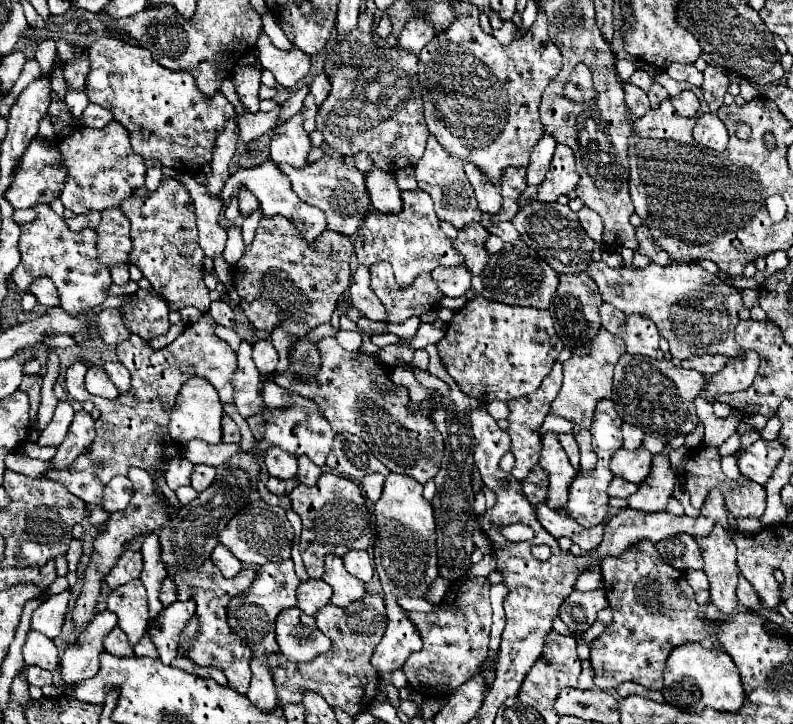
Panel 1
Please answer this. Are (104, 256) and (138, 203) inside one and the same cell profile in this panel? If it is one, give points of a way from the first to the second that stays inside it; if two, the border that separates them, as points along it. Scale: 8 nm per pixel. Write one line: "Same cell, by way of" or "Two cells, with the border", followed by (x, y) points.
Two cells, with the border (120, 207), (121, 210), (124, 210), (124, 213), (127, 215), (127, 218), (129, 218), (131, 223), (130, 235), (132, 240), (132, 255), (130, 265)

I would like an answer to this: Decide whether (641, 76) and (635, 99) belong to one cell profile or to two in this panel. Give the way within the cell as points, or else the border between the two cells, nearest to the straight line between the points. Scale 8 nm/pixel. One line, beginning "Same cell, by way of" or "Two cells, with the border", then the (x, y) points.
Two cells, with the border (627, 82), (634, 84), (635, 86), (641, 88), (641, 90), (647, 92)

